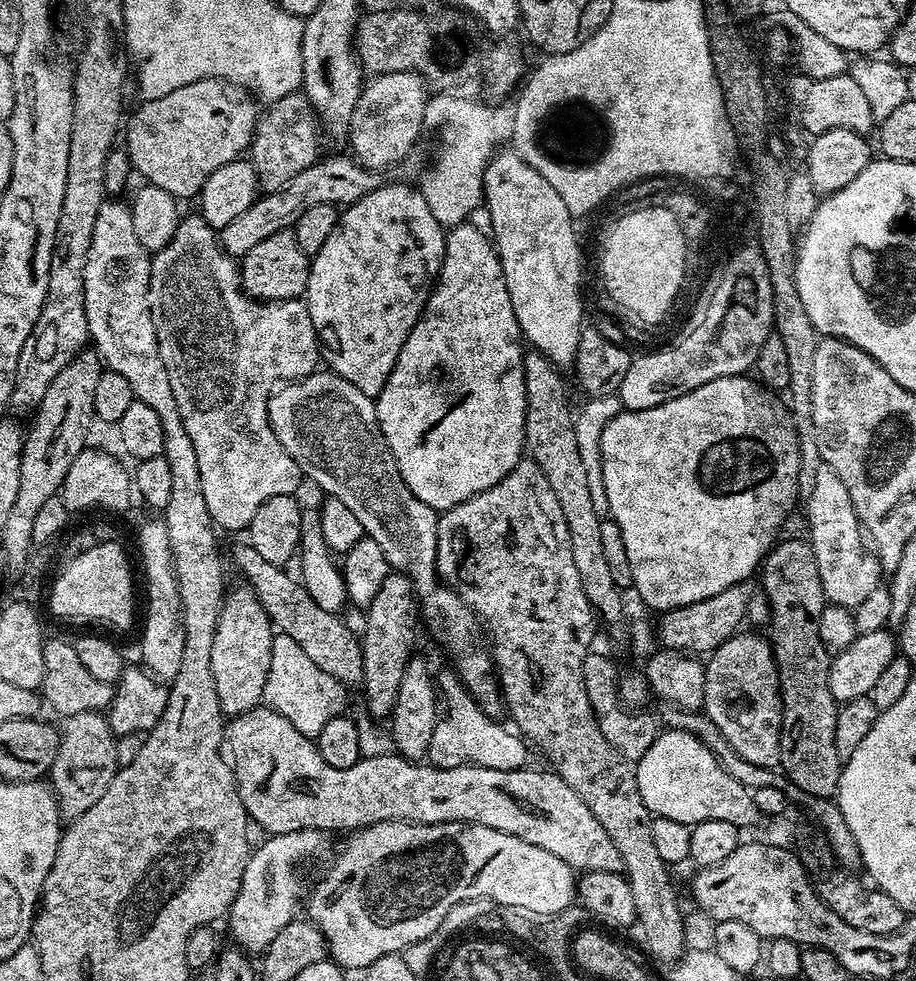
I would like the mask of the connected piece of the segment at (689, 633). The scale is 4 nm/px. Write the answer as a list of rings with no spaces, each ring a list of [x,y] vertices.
[[[747,579],[741,584],[726,586],[726,590],[718,594],[710,594],[710,598],[702,598],[702,602],[690,602],[690,606],[678,606],[659,613],[660,621],[655,621],[654,624],[654,636],[659,647],[669,652],[710,654],[718,646],[722,646],[722,642],[741,631],[748,619],[748,607],[754,591],[752,583],[751,579]]]

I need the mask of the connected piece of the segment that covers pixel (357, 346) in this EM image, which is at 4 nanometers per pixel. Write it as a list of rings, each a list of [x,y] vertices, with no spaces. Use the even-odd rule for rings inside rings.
[[[384,182],[373,192],[366,194],[361,200],[356,200],[353,204],[347,205],[340,212],[340,221],[334,226],[334,232],[330,234],[330,238],[326,238],[322,250],[318,250],[318,254],[311,257],[306,303],[310,310],[310,318],[314,322],[316,337],[320,343],[323,363],[331,371],[336,372],[342,378],[346,378],[346,382],[358,386],[358,390],[362,390],[362,394],[373,398],[379,396],[381,390],[386,386],[390,374],[396,368],[398,354],[402,350],[410,330],[414,330],[414,326],[420,320],[420,315],[424,312],[424,308],[428,304],[428,298],[437,282],[437,277],[440,275],[440,268],[443,266],[444,260],[445,235],[446,229],[438,222],[438,218],[434,218],[434,214],[430,214],[430,206],[426,206],[426,198],[419,187],[411,188],[408,184],[388,184],[388,182]]]

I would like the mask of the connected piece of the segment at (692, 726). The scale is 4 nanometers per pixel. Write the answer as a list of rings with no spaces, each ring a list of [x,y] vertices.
[[[671,706],[663,709],[664,720],[669,729],[677,728],[683,732],[694,734],[694,738],[698,738],[709,748],[714,754],[714,758],[722,766],[722,770],[726,770],[726,774],[730,774],[730,778],[734,778],[743,788],[753,789],[762,786],[774,786],[775,788],[784,789],[784,793],[788,796],[789,805],[793,809],[801,808],[802,811],[808,812],[807,819],[815,824],[819,831],[830,842],[830,850],[836,855],[837,865],[844,870],[856,870],[861,867],[862,861],[860,851],[858,850],[858,842],[854,842],[854,834],[850,834],[850,826],[846,826],[846,818],[842,814],[839,803],[835,799],[827,796],[812,796],[808,792],[803,792],[801,788],[791,783],[783,771],[776,768],[759,768],[754,766],[754,762],[746,762],[746,758],[742,758],[734,750],[734,746],[730,746],[730,742],[726,742],[726,738],[722,734],[722,730],[718,730],[718,726],[714,726],[714,722],[710,722],[710,718],[705,716],[703,711],[687,712],[685,708],[674,708]]]

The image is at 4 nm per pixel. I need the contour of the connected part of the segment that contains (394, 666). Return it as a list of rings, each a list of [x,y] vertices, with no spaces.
[[[389,571],[386,582],[374,594],[374,602],[366,610],[366,632],[361,639],[362,664],[364,666],[364,700],[368,703],[367,715],[373,718],[391,717],[394,702],[398,698],[398,685],[402,683],[402,674],[414,655],[412,648],[416,644],[416,623],[422,620],[416,592],[412,589],[410,578],[403,572]]]

